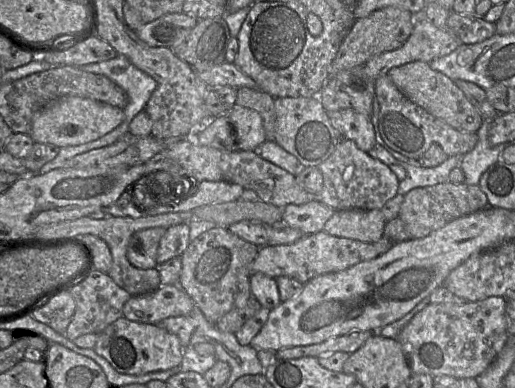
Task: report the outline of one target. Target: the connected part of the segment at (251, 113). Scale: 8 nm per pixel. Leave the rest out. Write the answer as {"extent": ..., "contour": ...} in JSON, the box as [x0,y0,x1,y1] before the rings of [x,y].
{"extent":[227,105,267,151],"contour":[[[234,105],[227,116],[235,127],[239,150],[255,151],[267,140],[262,118],[257,111]]]}

